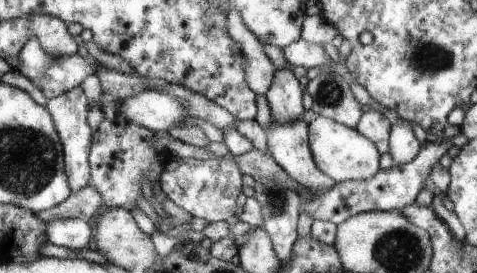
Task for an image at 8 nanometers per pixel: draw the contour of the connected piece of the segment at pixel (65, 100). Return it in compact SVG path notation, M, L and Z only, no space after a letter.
M76 86L62 95L50 98L46 108L52 114L57 132L60 134L61 144L64 146L65 173L68 175L71 192L76 193L79 189L90 186L89 153L93 137L92 128L87 120L88 99L82 88Z

